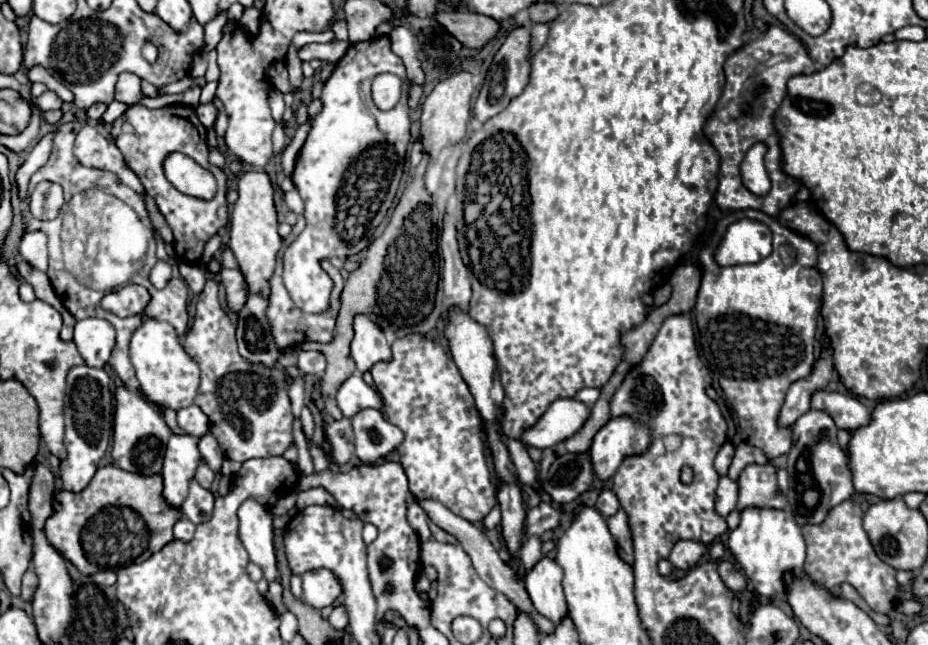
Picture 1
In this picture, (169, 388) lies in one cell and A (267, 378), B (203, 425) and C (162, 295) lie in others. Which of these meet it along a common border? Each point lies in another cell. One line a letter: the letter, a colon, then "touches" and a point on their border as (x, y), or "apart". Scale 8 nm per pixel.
A: touches (195, 362)
B: touches (185, 406)
C: touches (165, 322)

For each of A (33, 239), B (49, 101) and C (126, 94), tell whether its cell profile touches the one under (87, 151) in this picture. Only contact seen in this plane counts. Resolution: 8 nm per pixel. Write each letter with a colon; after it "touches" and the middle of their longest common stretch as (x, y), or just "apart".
A: apart
B: apart
C: apart

